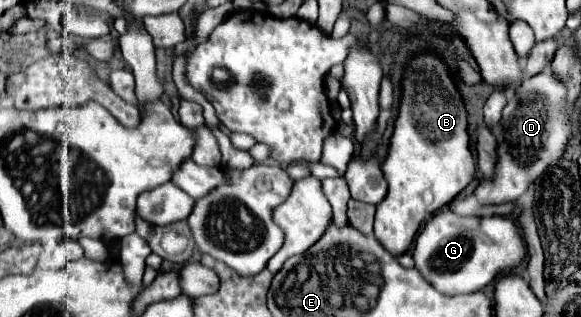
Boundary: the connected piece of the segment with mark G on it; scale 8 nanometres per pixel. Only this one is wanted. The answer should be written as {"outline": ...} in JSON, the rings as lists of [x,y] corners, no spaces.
{"outline":[[[441,209],[425,223],[415,239],[415,269],[427,283],[447,295],[463,295],[485,289],[495,277],[513,271],[525,257],[523,237],[517,225],[505,217],[461,217]]]}

